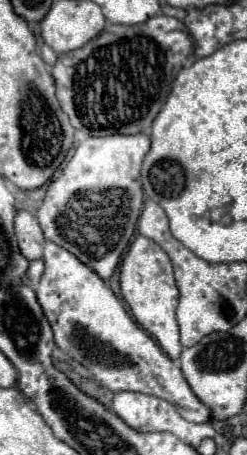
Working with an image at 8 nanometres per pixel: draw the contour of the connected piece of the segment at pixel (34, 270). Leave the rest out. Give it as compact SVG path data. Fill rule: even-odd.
M38 259L38 261L32 261L30 263L30 267L28 267L28 281L32 283L32 285L36 285L38 281L40 281L40 275L42 275L42 271L44 271L44 261L42 259Z

